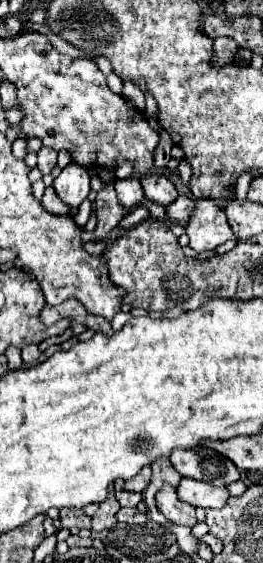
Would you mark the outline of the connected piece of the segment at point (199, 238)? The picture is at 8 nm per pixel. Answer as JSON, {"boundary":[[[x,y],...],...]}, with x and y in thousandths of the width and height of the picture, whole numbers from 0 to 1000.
{"boundary":[[[814,355],[753,359],[738,391],[715,391],[707,416],[722,423],[722,440],[745,448],[814,444],[859,426],[897,426],[897,416],[882,401],[859,394],[859,387],[821,387],[837,377],[837,366]]]}

